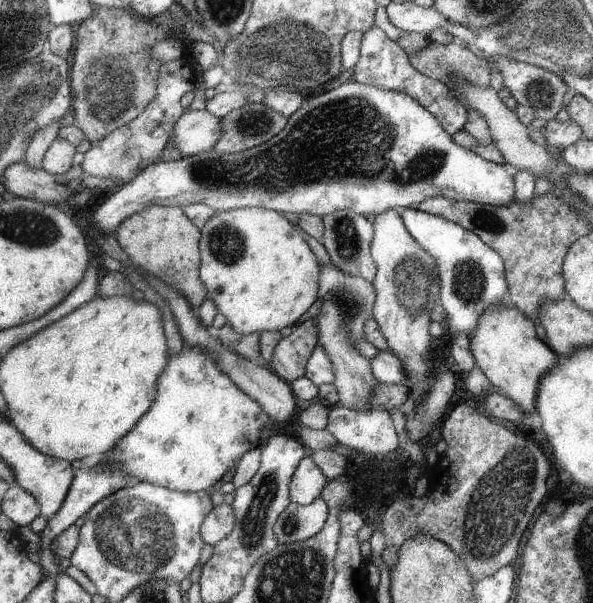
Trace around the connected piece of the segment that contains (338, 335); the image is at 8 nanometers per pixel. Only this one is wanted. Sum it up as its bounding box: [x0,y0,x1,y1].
[315,263,377,411]

